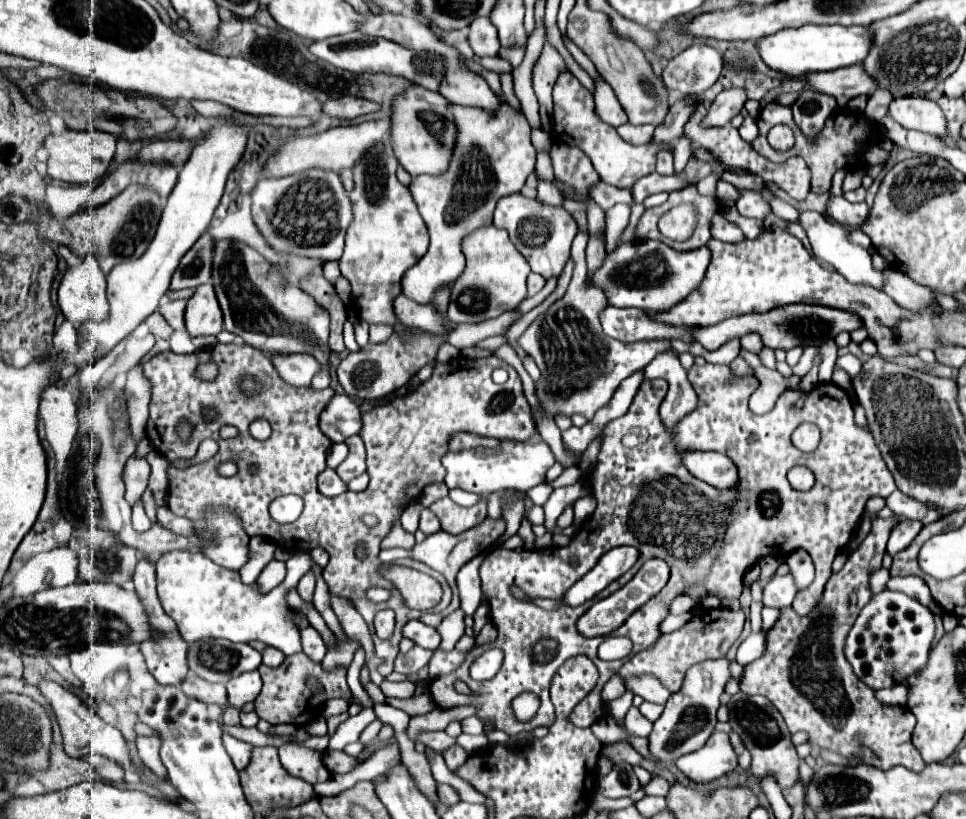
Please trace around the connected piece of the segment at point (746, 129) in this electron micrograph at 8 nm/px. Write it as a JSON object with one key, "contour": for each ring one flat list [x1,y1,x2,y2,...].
{"contour":[[748,115,748,117,744,117,744,123,738,127,738,131,740,131,740,137,744,139,744,141,754,141,756,137,758,137,758,127,756,127,756,121]]}

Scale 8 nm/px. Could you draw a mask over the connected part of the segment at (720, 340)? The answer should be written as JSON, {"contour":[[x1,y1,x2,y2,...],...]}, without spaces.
{"contour":[[796,303,796,305,786,305,780,309,772,309,764,315,744,315,744,317,732,317,728,321,720,321,718,325,710,325,710,327,702,327,696,331,696,341,702,343,706,349,718,349,724,343,736,339,736,337,744,337,748,333,758,333,762,337,762,343,766,347,772,349,792,349,796,345,820,345,822,341,826,341,828,337,836,337,840,331,854,331,862,327,862,319,860,315,852,313,852,311,842,311,842,309,828,309,824,305,808,305,808,303]]}

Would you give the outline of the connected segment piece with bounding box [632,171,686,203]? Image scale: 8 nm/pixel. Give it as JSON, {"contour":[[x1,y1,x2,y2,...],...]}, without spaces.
{"contour":[[656,171,638,179,632,187,632,193,634,193,634,201,636,203,642,203,648,195,652,193,660,193,660,191,676,191,680,187,686,187,686,183,680,179,680,175,672,175,672,177,664,177,664,175,658,175]]}

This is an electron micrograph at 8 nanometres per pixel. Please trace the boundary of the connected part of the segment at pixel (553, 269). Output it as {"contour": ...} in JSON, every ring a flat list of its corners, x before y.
{"contour":[[516,193,498,201,498,207,494,211,494,225,510,233,510,241,526,257,532,271,540,273,544,279,562,275,564,265,570,259,572,239,578,233,578,225,568,211,542,205,536,199,526,199,520,193]]}

